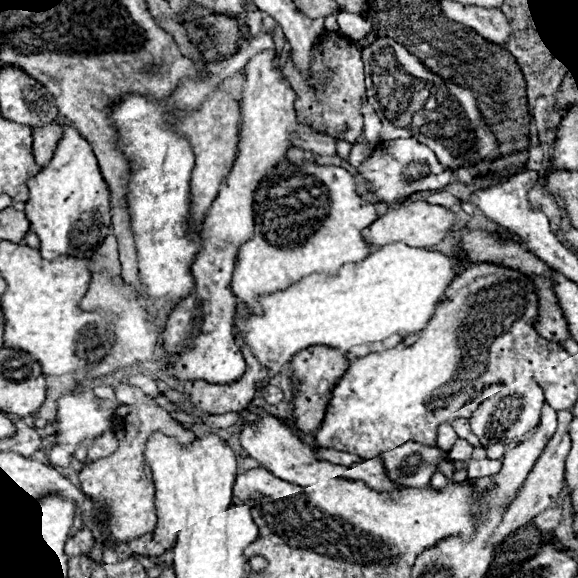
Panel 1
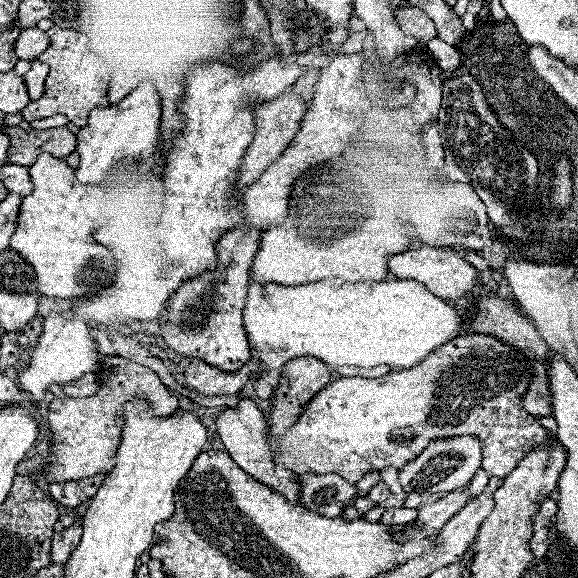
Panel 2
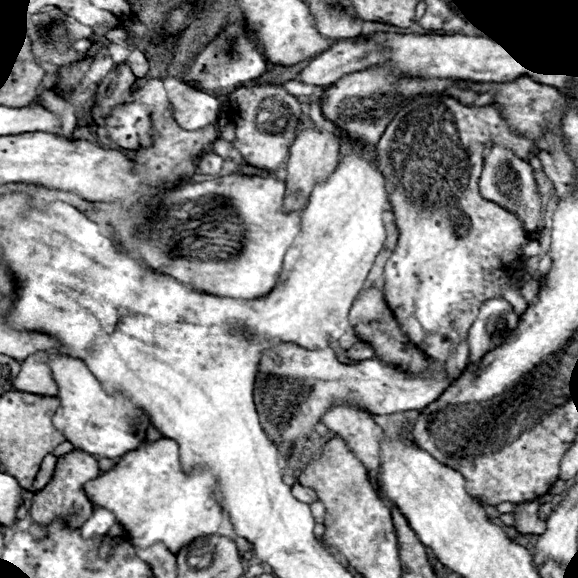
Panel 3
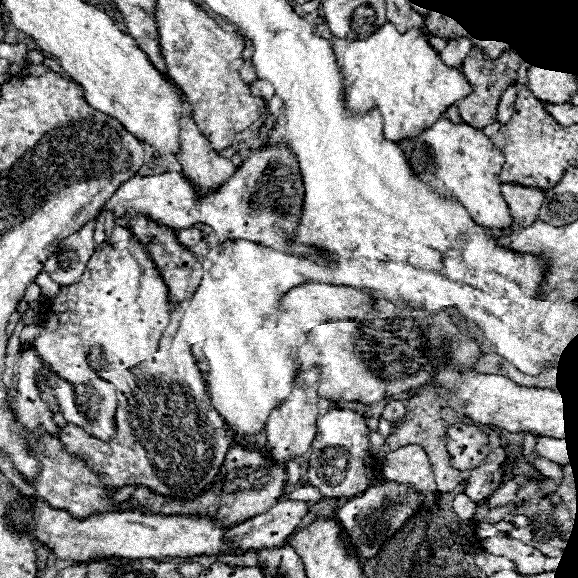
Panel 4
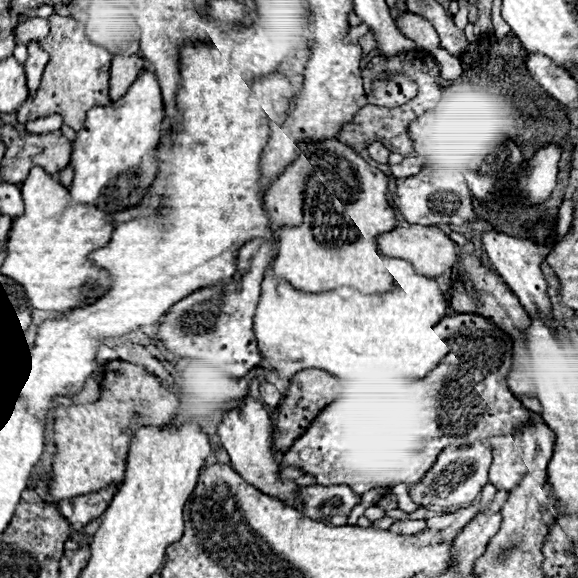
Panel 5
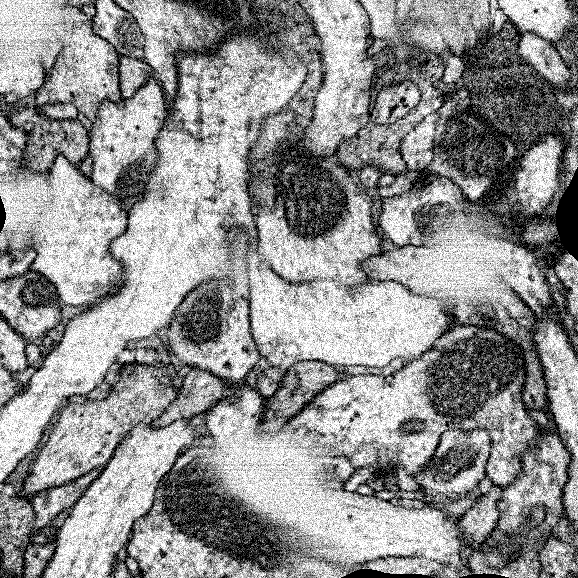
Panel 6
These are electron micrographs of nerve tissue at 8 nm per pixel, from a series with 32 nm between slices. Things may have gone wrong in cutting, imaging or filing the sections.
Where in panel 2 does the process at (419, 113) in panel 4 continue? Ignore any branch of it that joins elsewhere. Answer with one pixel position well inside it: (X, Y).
(55, 223)

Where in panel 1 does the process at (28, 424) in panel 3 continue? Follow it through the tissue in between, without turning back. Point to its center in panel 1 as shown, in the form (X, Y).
(2, 162)

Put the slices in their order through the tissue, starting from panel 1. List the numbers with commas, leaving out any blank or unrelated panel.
1, 2, 5, 6, 4, 3

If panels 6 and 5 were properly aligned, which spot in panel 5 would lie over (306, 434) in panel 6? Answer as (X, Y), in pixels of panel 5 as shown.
(309, 458)

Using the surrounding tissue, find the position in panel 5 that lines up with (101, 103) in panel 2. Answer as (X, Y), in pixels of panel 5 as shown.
(100, 98)

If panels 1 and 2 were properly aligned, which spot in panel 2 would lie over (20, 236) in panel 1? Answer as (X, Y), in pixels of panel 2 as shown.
(65, 152)

